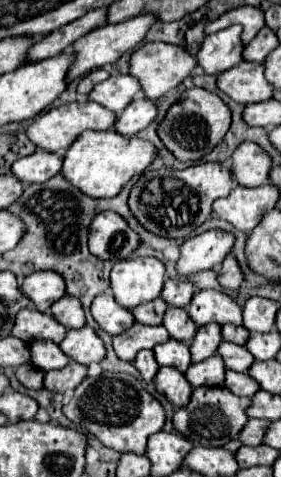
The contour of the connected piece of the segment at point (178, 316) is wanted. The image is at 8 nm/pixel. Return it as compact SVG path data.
M168 307L166 315L164 315L164 323L162 323L172 339L184 341L184 343L192 343L198 327L196 323L192 323L192 319L188 319L188 311L186 309L176 309L176 307Z

